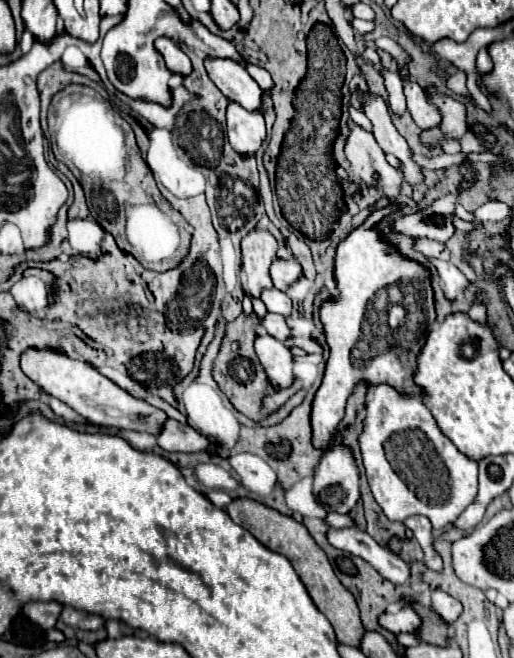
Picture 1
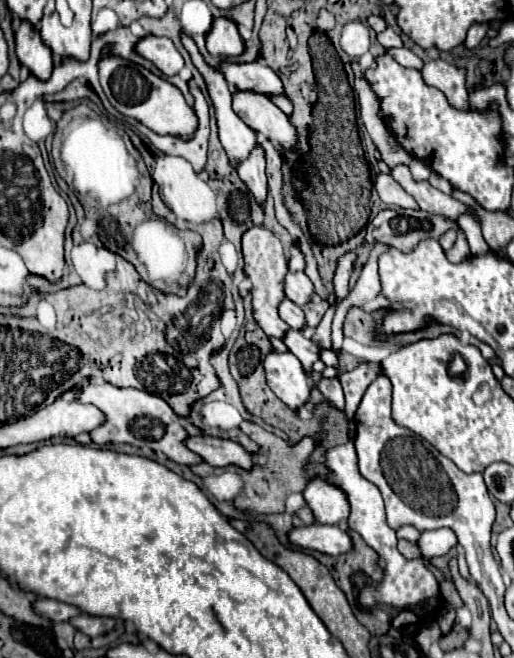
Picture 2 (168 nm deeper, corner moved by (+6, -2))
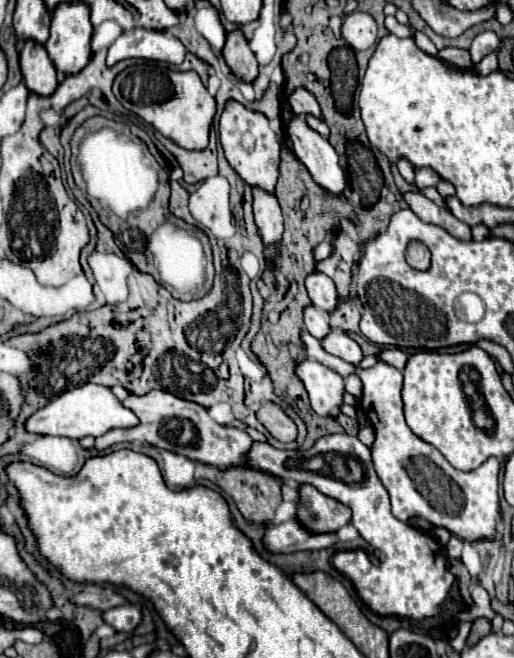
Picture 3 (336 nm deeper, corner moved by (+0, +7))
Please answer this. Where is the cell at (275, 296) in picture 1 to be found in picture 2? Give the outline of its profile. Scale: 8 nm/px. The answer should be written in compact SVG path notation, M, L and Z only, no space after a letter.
M285 299L283 301L283 305L279 305L279 315L283 317L283 321L285 323L289 323L293 329L305 329L305 313L303 313L303 309L299 307L299 305L295 305L293 301L289 301L289 299Z

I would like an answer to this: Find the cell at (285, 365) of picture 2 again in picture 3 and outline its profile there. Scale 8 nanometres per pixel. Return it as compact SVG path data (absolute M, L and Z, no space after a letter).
M305 358L297 364L297 378L305 384L311 408L319 416L333 416L343 402L343 378L321 362Z

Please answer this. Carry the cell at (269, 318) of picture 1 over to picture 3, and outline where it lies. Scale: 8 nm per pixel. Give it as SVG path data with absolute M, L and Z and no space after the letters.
M331 328L329 336L323 336L319 342L321 342L321 348L323 348L325 352L329 352L329 354L345 360L345 362L357 364L357 362L361 362L361 358L363 358L359 344L357 344L353 338L349 338L349 336L347 336L343 330L339 330L339 328Z

